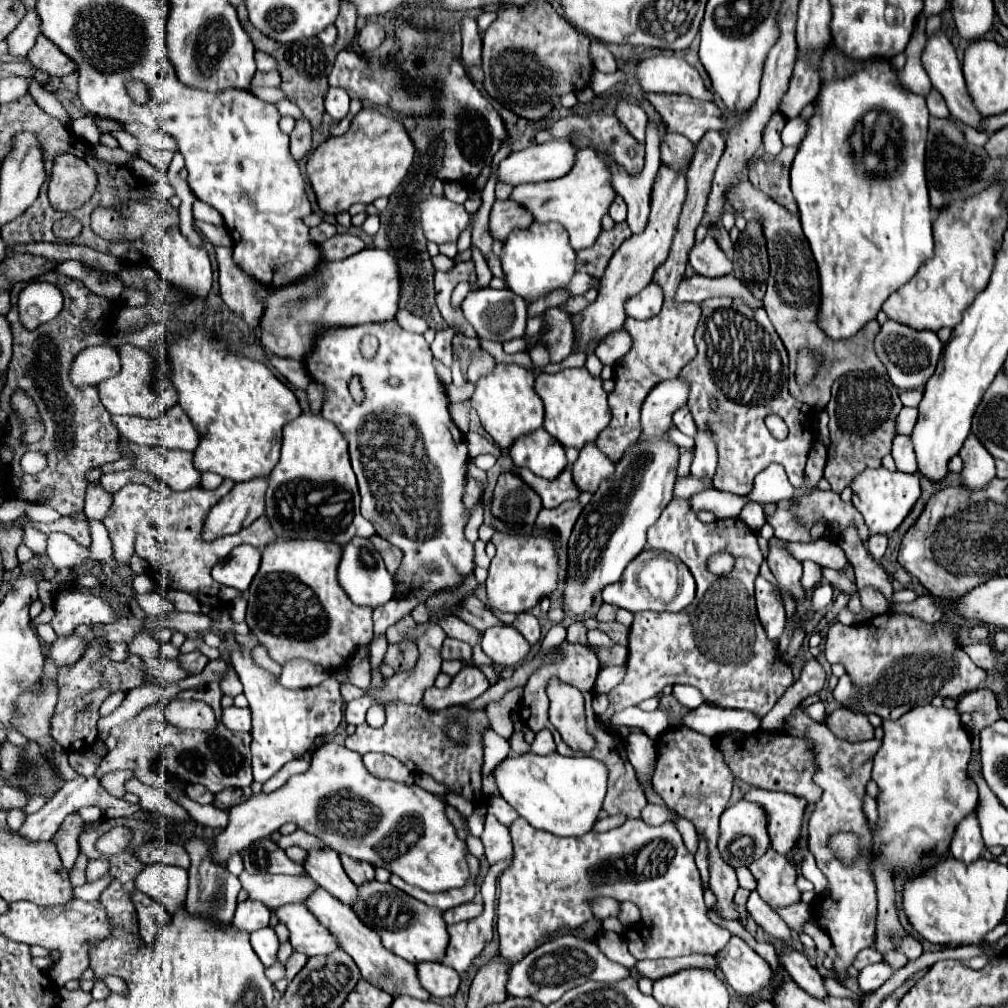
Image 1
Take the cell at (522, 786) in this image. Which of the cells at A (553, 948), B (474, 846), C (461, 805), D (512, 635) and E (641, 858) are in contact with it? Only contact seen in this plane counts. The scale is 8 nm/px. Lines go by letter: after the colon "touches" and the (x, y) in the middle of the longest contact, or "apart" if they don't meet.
A: apart
B: apart
C: apart
D: apart
E: touches (551, 832)

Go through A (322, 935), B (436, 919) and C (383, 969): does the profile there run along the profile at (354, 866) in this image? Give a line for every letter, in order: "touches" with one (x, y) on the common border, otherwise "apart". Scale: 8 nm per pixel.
A: apart
B: touches (366, 881)
C: apart

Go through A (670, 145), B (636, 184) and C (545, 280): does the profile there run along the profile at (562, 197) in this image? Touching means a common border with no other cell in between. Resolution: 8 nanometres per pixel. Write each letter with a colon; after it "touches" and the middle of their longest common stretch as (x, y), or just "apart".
A: apart
B: touches (604, 164)
C: touches (563, 227)

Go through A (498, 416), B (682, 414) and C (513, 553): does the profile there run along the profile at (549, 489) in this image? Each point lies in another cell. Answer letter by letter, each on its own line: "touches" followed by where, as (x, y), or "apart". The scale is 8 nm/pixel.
A: apart
B: apart
C: apart

